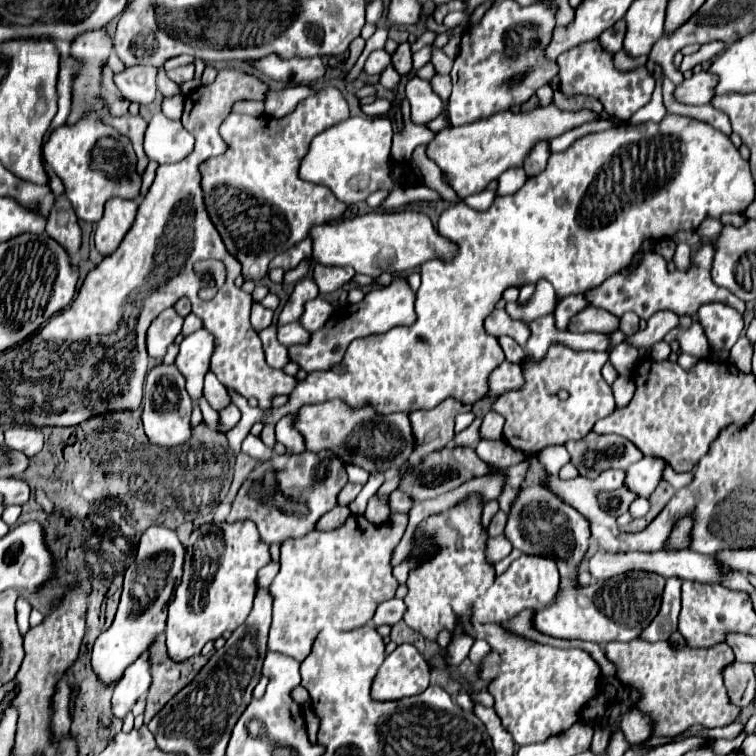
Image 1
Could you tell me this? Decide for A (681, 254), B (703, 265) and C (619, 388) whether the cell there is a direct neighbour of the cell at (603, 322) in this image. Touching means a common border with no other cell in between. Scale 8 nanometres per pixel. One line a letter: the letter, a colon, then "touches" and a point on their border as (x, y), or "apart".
A: apart
B: touches (604, 309)
C: apart

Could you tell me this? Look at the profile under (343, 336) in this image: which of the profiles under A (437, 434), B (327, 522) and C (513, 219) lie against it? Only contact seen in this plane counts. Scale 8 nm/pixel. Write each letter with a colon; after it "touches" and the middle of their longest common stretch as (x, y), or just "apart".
A: apart
B: apart
C: touches (372, 335)

